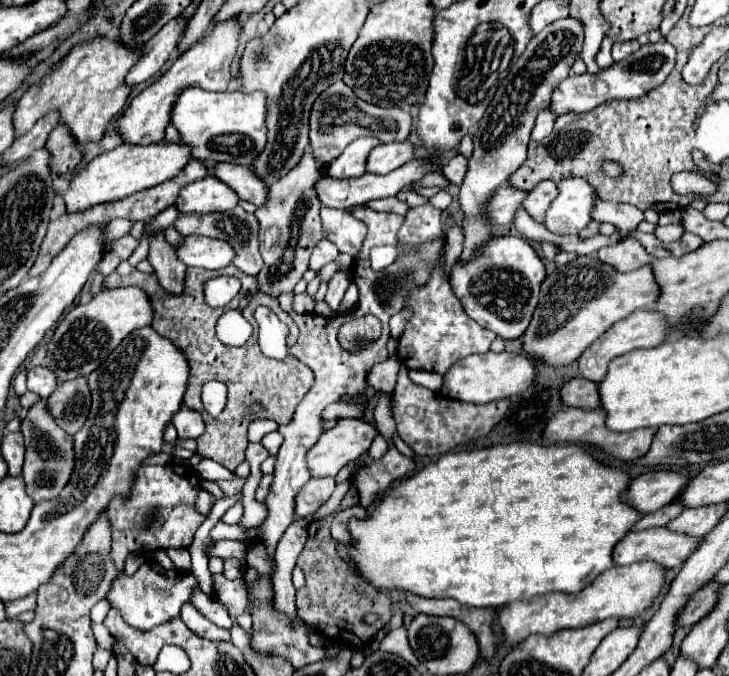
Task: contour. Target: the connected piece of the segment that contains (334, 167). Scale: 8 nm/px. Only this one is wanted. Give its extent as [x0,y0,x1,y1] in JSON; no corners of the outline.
[326,138,382,178]

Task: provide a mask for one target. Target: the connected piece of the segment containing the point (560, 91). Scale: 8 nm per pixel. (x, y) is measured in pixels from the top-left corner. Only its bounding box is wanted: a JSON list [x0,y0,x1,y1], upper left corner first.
[550,40,676,116]

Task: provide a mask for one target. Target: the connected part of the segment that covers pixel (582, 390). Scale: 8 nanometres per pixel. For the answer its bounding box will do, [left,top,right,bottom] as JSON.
[562,378,600,408]

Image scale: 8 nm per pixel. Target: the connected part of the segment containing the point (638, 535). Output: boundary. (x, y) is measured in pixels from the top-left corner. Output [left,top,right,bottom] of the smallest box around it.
[614,528,704,568]

